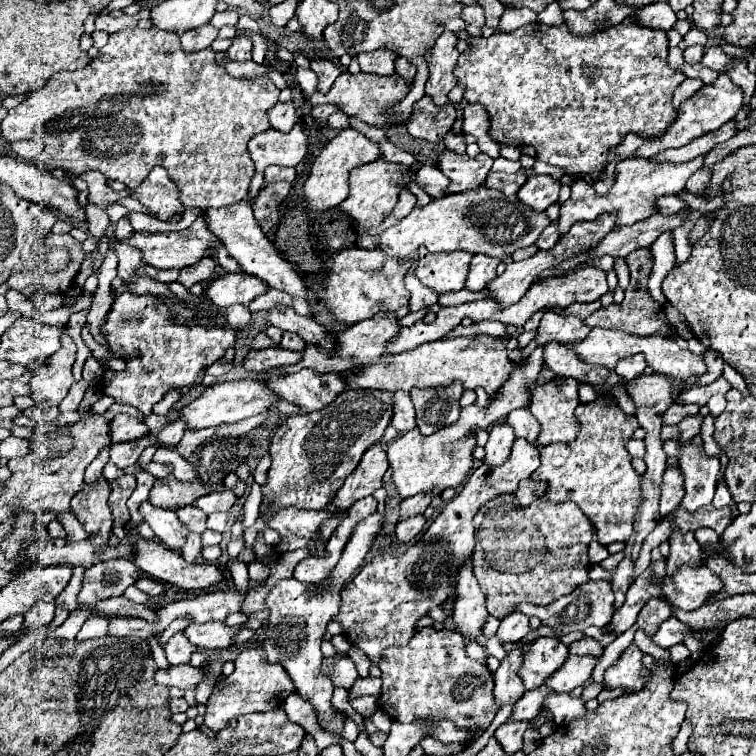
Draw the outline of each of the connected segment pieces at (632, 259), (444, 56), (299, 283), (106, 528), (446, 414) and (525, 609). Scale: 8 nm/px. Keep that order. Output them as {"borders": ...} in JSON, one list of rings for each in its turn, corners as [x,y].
{"borders":[[[[634,249],[634,253],[630,253],[630,257],[626,257],[626,263],[630,267],[630,285],[626,289],[624,301],[620,305],[612,303],[608,307],[600,307],[596,313],[592,313],[586,319],[586,325],[604,327],[604,329],[620,329],[624,333],[640,335],[640,337],[654,335],[654,333],[666,333],[670,337],[672,335],[672,325],[666,321],[664,311],[658,309],[658,303],[652,299],[652,295],[648,291],[648,285],[646,285],[648,275],[652,271],[652,259],[654,257],[652,257],[650,249]]],[[[444,29],[444,33],[436,39],[434,47],[426,51],[426,61],[430,67],[430,75],[426,81],[426,95],[430,95],[434,103],[440,107],[450,103],[448,93],[456,85],[456,77],[452,73],[460,57],[456,43],[458,43],[458,35]]],[[[254,173],[252,183],[250,183],[250,191],[248,197],[244,197],[242,201],[230,205],[230,207],[220,207],[220,209],[206,209],[206,221],[208,221],[208,229],[224,243],[224,247],[228,249],[228,253],[238,261],[240,269],[244,273],[256,275],[262,281],[266,281],[272,289],[280,289],[286,291],[294,297],[304,297],[308,301],[308,291],[304,281],[300,279],[300,275],[294,271],[294,267],[274,249],[274,245],[266,239],[266,235],[260,231],[258,221],[252,215],[252,199],[258,195],[258,191],[264,185],[264,175],[262,173]]],[[[104,475],[98,477],[96,483],[84,483],[82,489],[72,497],[72,513],[84,525],[90,541],[96,547],[108,543],[108,535],[112,531],[112,513],[108,507],[110,483]]],[[[458,383],[442,389],[412,389],[410,395],[416,407],[416,425],[422,435],[432,435],[460,417],[458,399],[462,395],[462,387]]],[[[598,579],[598,581],[588,581],[586,585],[580,585],[578,589],[574,589],[574,593],[560,597],[558,601],[554,601],[546,607],[520,605],[518,611],[522,611],[528,617],[536,615],[542,621],[542,625],[556,629],[558,635],[566,635],[566,633],[572,633],[572,631],[584,631],[590,625],[596,625],[596,627],[608,625],[612,615],[614,615],[614,593],[612,593],[612,587],[610,587],[608,581]]]]}

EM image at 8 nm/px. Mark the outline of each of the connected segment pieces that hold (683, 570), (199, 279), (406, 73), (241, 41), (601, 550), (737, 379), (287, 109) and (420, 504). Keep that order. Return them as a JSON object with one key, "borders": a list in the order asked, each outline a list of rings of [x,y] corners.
{"borders":[[[[680,565],[676,573],[654,579],[662,587],[664,597],[678,609],[698,609],[712,593],[722,589],[720,579],[702,565]]],[[[204,257],[198,263],[188,265],[186,269],[182,269],[180,275],[178,275],[178,283],[182,283],[186,289],[190,289],[194,283],[204,283],[204,281],[212,279],[214,267],[216,267],[214,259],[212,257]]],[[[398,57],[398,59],[396,59],[396,73],[398,73],[400,77],[404,77],[406,81],[412,81],[414,75],[416,75],[416,67],[414,67],[412,61],[406,61],[404,57]]],[[[236,37],[228,49],[230,61],[248,61],[252,51],[252,43],[248,37]]],[[[592,529],[592,541],[588,547],[588,557],[590,563],[600,563],[606,557],[608,557],[609,552],[606,546],[601,545],[597,539],[597,533],[595,529]]],[[[728,363],[724,365],[724,371],[722,371],[722,375],[724,375],[724,379],[732,385],[733,388],[740,389],[742,393],[746,393],[746,395],[750,395],[750,391],[748,391],[748,385],[746,385],[746,381],[744,381],[744,377],[734,369],[734,367],[730,367]]],[[[292,101],[288,103],[276,103],[270,113],[268,113],[270,125],[282,133],[288,133],[296,125],[296,115],[294,115],[294,105]]],[[[430,489],[430,493],[420,493],[420,495],[414,495],[410,499],[404,499],[400,505],[400,519],[424,513],[434,497],[438,497],[438,493],[434,493],[434,489]]]]}

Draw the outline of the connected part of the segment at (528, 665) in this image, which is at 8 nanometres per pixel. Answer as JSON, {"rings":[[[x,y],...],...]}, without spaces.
{"rings":[[[538,637],[530,649],[524,653],[522,669],[518,671],[526,689],[536,689],[546,683],[546,677],[552,677],[562,661],[568,657],[568,647],[554,637]]]}

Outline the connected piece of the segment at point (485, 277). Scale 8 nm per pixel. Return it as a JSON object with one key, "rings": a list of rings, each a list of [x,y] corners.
{"rings":[[[474,255],[464,287],[468,291],[484,289],[486,281],[492,281],[496,277],[498,263],[500,263],[500,259],[492,259],[492,257],[486,257],[486,255]]]}

